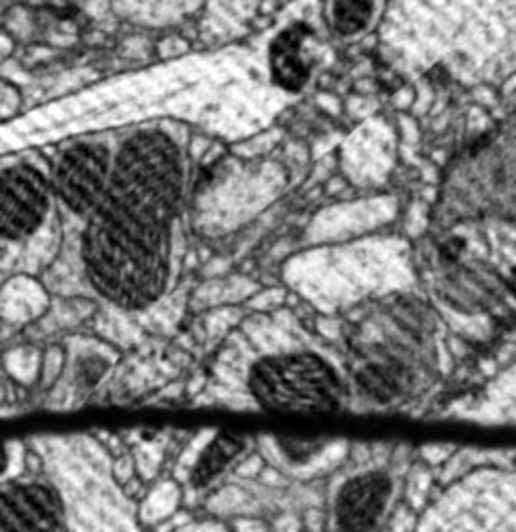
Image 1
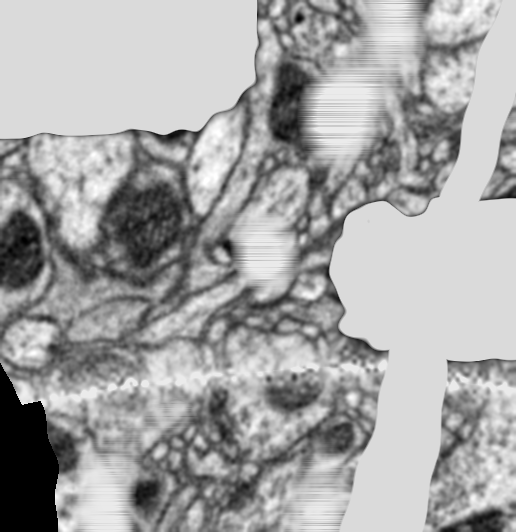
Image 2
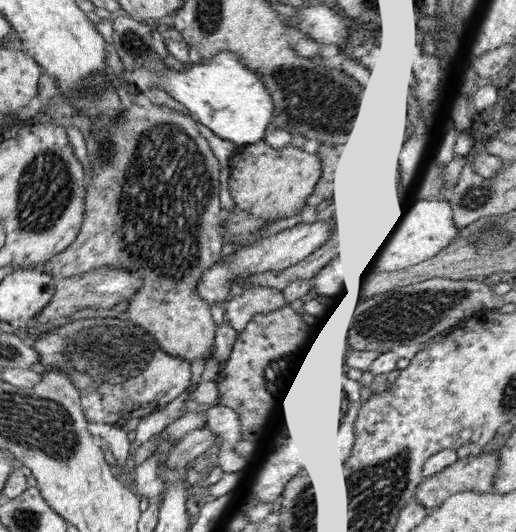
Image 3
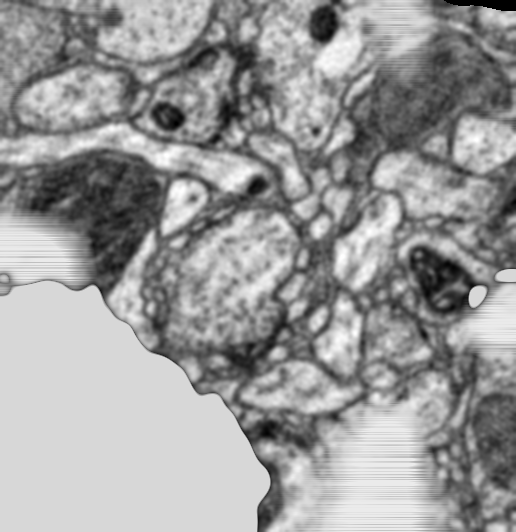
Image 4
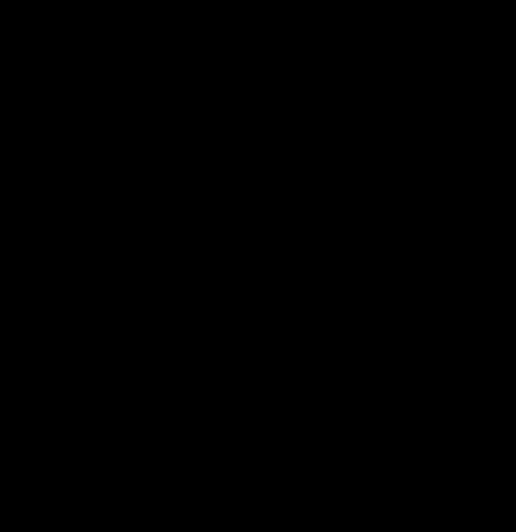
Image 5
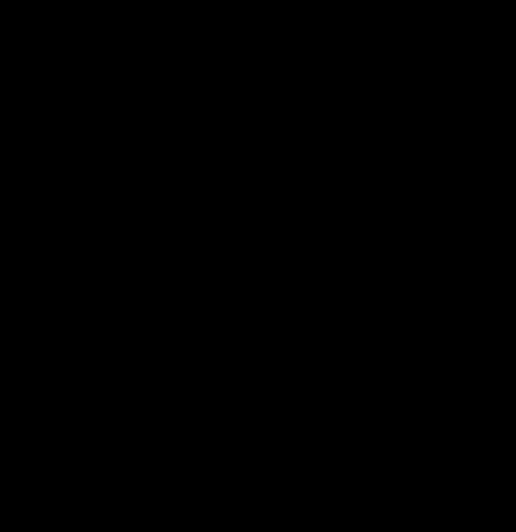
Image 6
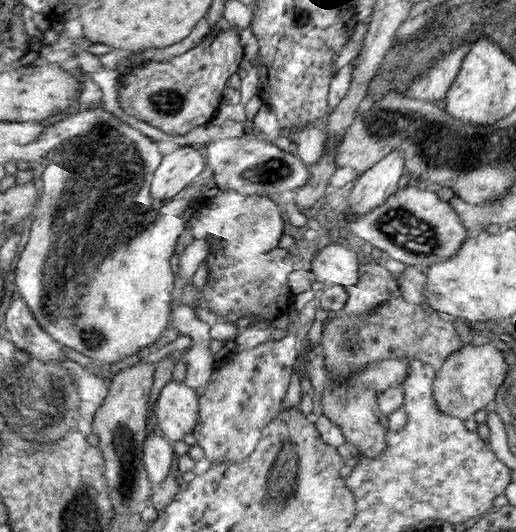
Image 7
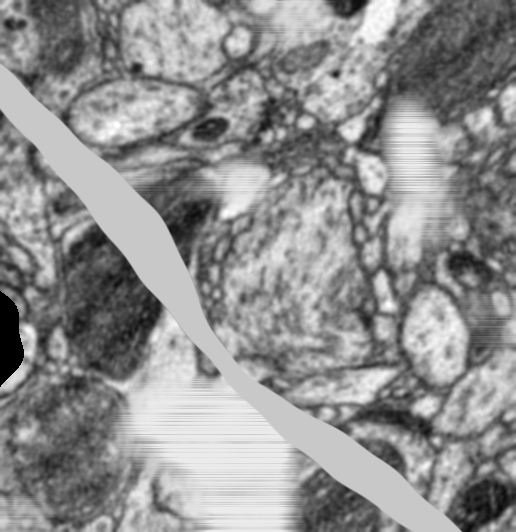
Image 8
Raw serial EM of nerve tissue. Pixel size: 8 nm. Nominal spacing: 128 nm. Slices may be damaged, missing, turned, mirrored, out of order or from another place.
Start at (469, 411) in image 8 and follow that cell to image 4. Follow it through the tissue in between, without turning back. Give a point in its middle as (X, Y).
(429, 398)

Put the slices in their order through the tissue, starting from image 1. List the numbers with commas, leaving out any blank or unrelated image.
1, 3, 2, 7, 4, 8

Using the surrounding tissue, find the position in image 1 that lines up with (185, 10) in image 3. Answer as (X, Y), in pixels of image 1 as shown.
(200, 19)

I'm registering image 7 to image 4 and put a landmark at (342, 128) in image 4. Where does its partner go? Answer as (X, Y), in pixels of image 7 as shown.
(323, 113)

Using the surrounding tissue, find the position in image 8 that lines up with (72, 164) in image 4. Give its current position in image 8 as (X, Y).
(82, 213)

